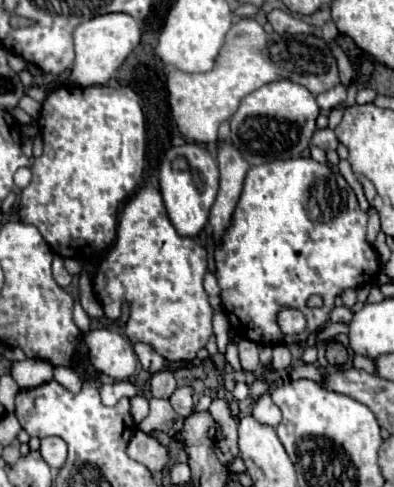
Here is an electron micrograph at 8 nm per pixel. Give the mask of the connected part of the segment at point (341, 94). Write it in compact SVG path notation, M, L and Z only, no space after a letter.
M338 84L336 88L332 88L332 90L328 90L328 92L320 94L320 96L316 96L316 102L318 102L320 110L328 114L332 108L338 108L338 106L344 104L344 100L346 100L346 92L348 92L348 86Z

